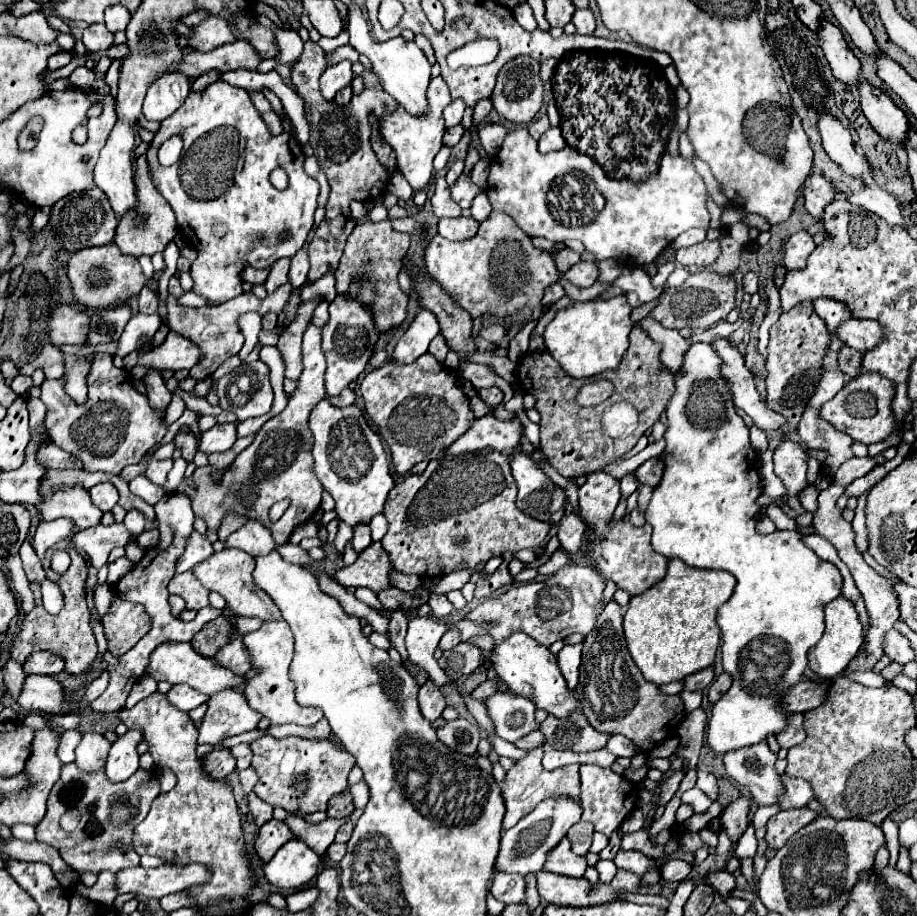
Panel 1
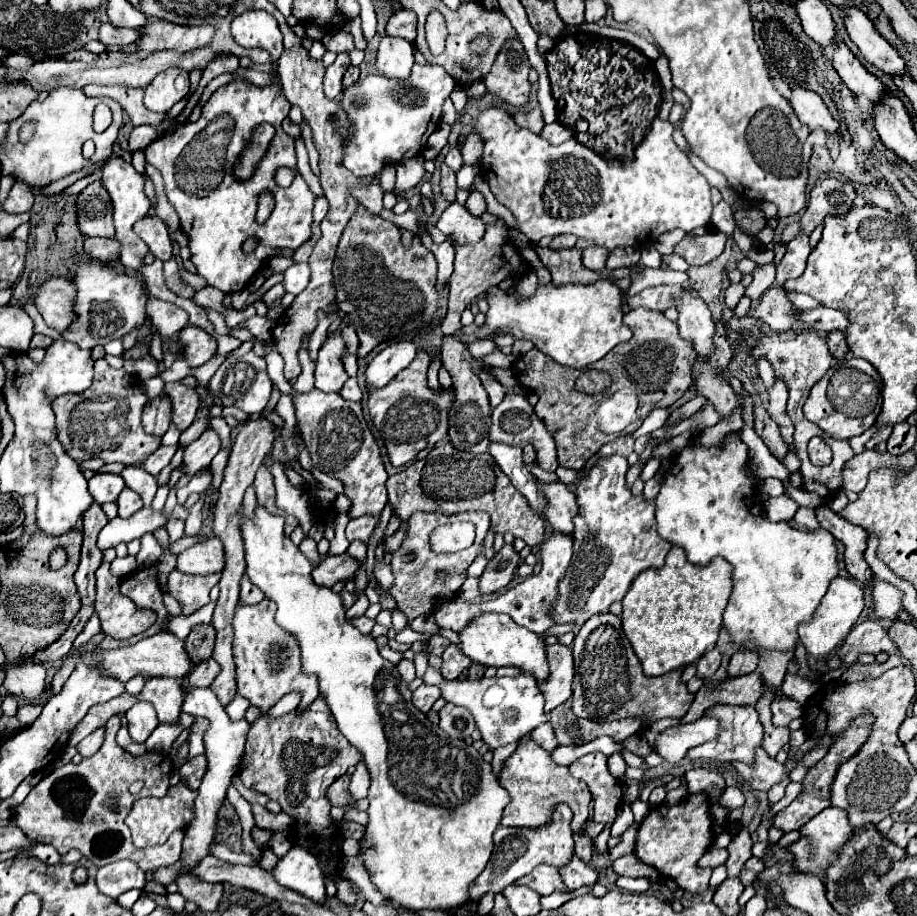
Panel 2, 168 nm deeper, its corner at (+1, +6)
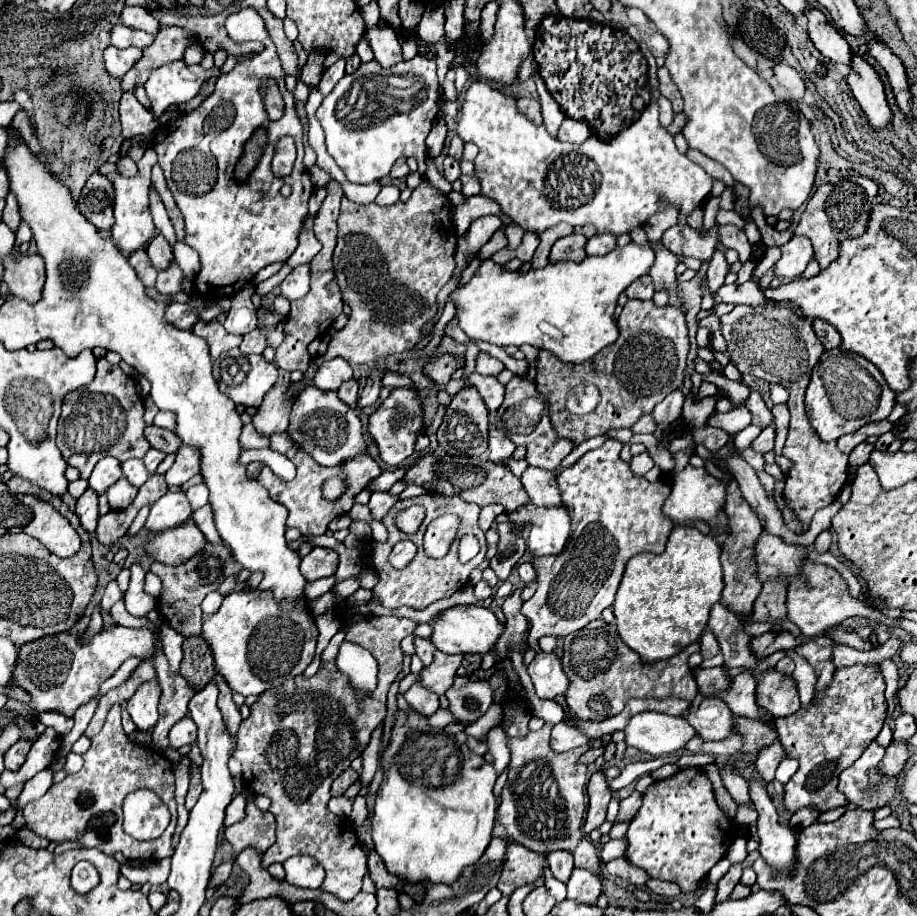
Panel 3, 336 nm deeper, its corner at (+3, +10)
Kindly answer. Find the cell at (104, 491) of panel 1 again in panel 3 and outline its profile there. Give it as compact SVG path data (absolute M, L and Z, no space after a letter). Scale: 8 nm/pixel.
M103 457L89 477L89 487L97 493L105 493L117 479L121 479L121 463L113 457Z

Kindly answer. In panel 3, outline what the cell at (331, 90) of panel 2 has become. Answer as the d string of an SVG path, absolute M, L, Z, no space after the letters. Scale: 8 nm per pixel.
M337 59L329 69L325 69L321 83L319 83L319 91L323 95L329 95L343 75L345 75L345 59Z

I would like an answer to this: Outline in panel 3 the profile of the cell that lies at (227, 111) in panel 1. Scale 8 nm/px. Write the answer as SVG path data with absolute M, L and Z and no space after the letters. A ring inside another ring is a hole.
M253 9L231 15L227 19L227 33L236 43L259 41L265 49L251 59L237 63L227 75L221 75L215 83L215 93L195 111L181 113L153 145L159 155L159 165L165 171L167 185L185 219L185 243L201 255L201 271L193 279L193 289L199 297L231 297L263 267L275 261L287 261L297 249L297 237L307 217L307 201L315 189L309 171L303 165L303 123L295 111L295 99L285 87L281 61L275 53L275 45L269 41L261 15ZM265 79L275 79L283 93L285 113L279 121L269 121L265 113L259 91L259 83ZM255 129L267 131L267 145L257 167L249 173L249 179L239 183L233 177L233 171ZM283 135L295 139L299 167L295 161L293 173L277 179L271 173L271 157L277 139ZM283 183L289 183L293 189L289 197L279 193Z

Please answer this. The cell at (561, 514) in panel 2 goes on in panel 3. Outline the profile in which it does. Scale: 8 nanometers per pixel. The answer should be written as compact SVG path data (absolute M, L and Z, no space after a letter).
M529 465L521 475L521 483L535 505L561 505L555 473Z

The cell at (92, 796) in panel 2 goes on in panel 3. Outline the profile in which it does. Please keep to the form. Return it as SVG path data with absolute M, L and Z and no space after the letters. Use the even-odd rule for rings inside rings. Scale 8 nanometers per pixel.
M121 705L111 707L103 729L91 737L91 747L83 755L83 759L85 765L79 773L69 775L63 785L53 785L41 799L29 801L25 805L23 815L27 827L39 837L47 837L53 843L81 841L85 847L97 847L107 855L121 853L129 861L159 861L171 857L171 837L177 826L177 803L173 797L175 777L171 771L171 763L161 753L155 753L153 749L147 751L145 747L129 741L121 727ZM137 789L155 791L167 803L173 815L163 837L155 839L155 843L139 843L121 827L123 799Z

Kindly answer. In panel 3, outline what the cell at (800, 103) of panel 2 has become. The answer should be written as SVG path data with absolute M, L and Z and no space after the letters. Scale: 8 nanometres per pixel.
M777 63L777 65L773 67L773 73L775 73L779 85L789 91L789 97L791 97L793 101L803 99L803 95L805 95L805 83L803 83L801 75L799 75L793 67L789 67L789 65L785 65L785 63Z

